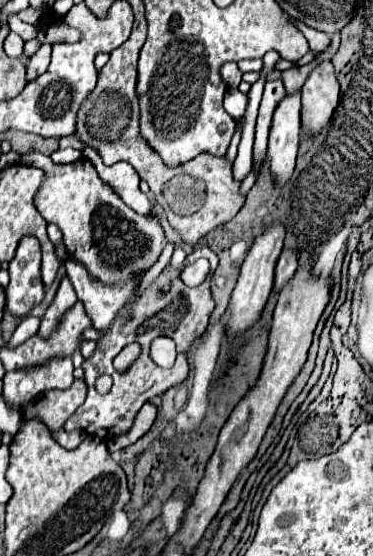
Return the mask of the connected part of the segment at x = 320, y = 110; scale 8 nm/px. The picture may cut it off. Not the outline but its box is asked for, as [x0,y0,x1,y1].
[301,60,339,134]

